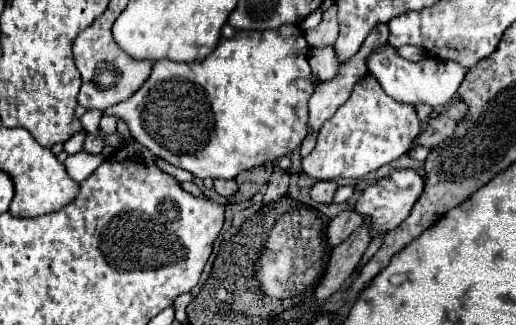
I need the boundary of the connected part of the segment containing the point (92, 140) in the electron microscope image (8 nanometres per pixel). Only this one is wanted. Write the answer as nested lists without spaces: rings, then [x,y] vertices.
[[[88,133],[88,135],[86,135],[86,143],[84,143],[84,151],[96,155],[96,153],[102,153],[102,149],[104,149],[104,141],[102,141],[98,135]]]

